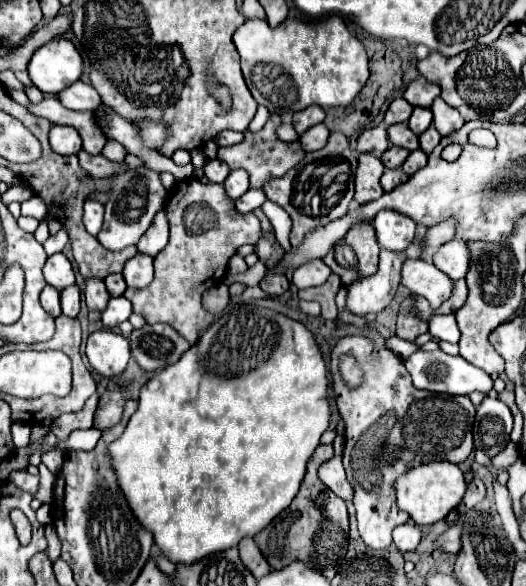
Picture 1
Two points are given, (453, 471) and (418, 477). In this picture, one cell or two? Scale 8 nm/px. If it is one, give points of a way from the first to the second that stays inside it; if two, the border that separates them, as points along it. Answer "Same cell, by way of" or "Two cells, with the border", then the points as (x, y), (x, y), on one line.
Same cell, by way of (436, 479)

